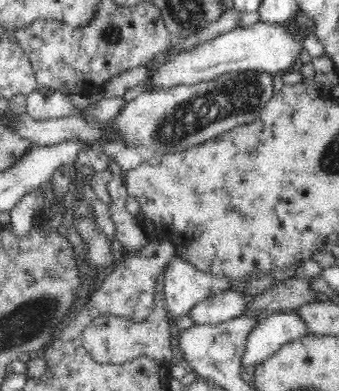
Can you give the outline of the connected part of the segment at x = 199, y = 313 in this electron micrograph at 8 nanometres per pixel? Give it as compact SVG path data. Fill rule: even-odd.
M228 289L203 299L188 314L195 324L221 324L244 315L246 306L247 295Z

